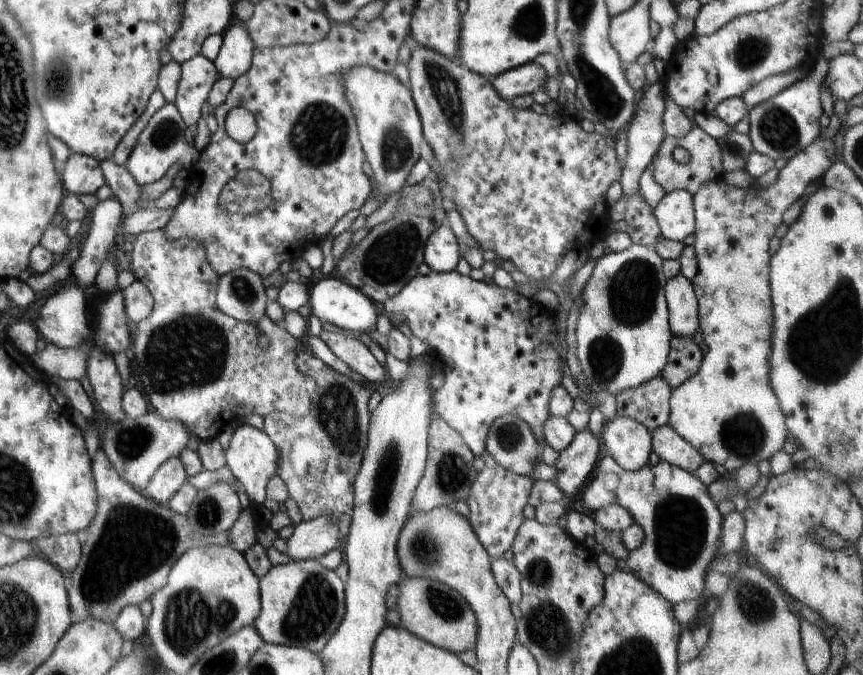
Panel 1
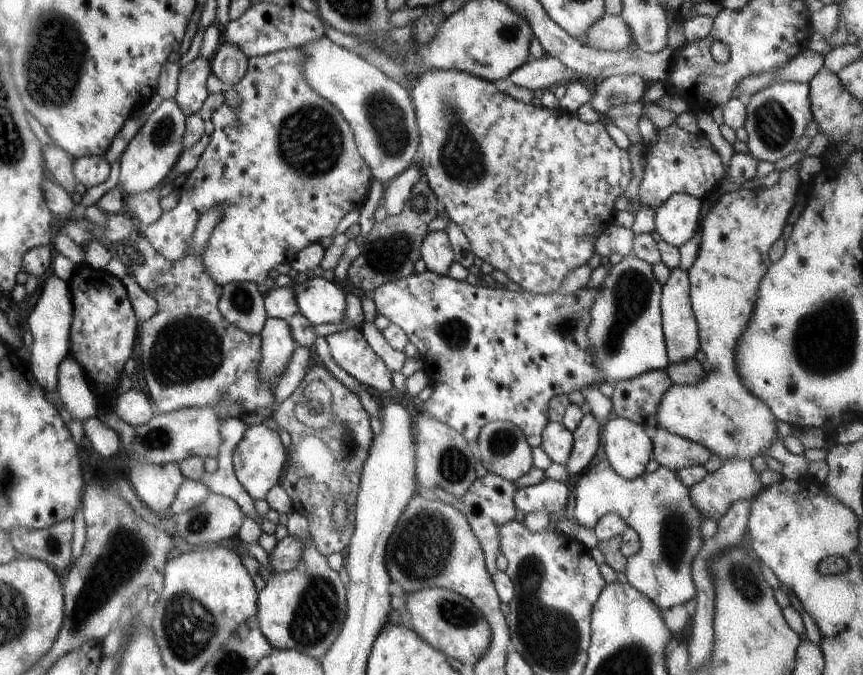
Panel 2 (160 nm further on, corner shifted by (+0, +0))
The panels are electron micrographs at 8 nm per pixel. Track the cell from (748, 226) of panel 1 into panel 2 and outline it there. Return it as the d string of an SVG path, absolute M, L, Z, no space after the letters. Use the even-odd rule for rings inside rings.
M798 164L781 170L779 181L769 189L742 188L725 193L708 214L700 219L698 256L687 270L690 283L689 301L697 322L701 349L714 369L698 384L670 387L660 399L653 420L658 427L672 434L703 444L712 454L721 456L723 462L730 457L752 460L753 456L760 455L774 439L778 439L778 420L763 402L742 386L735 369L735 348L752 314L761 278L772 263L768 258L768 250L782 236L782 230L787 224L786 218L790 216L798 193L803 187L799 170Z

